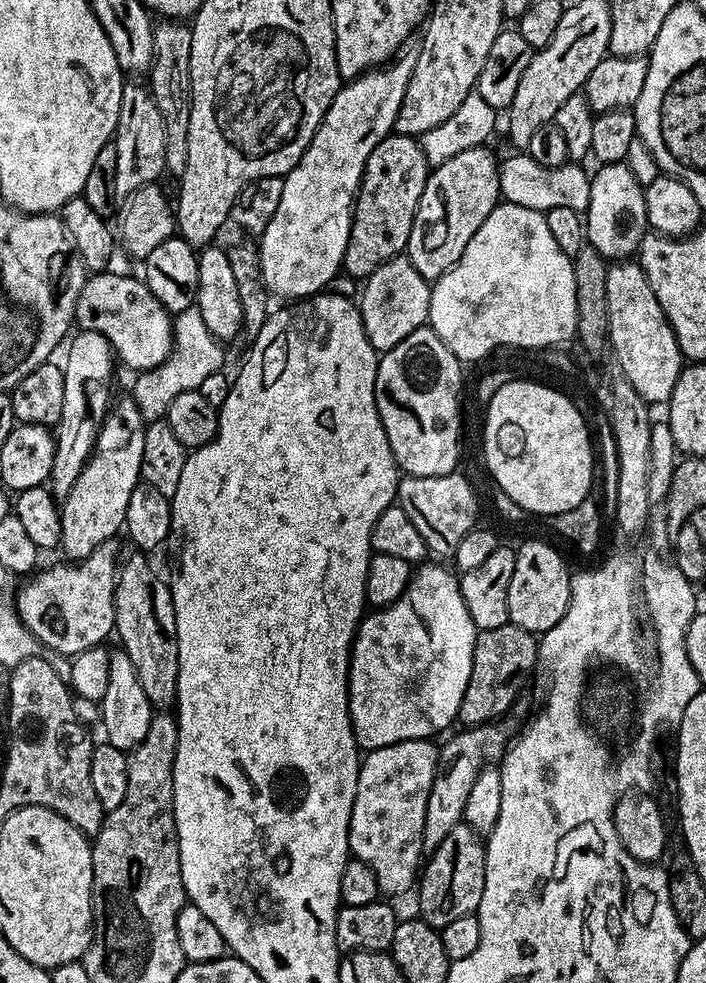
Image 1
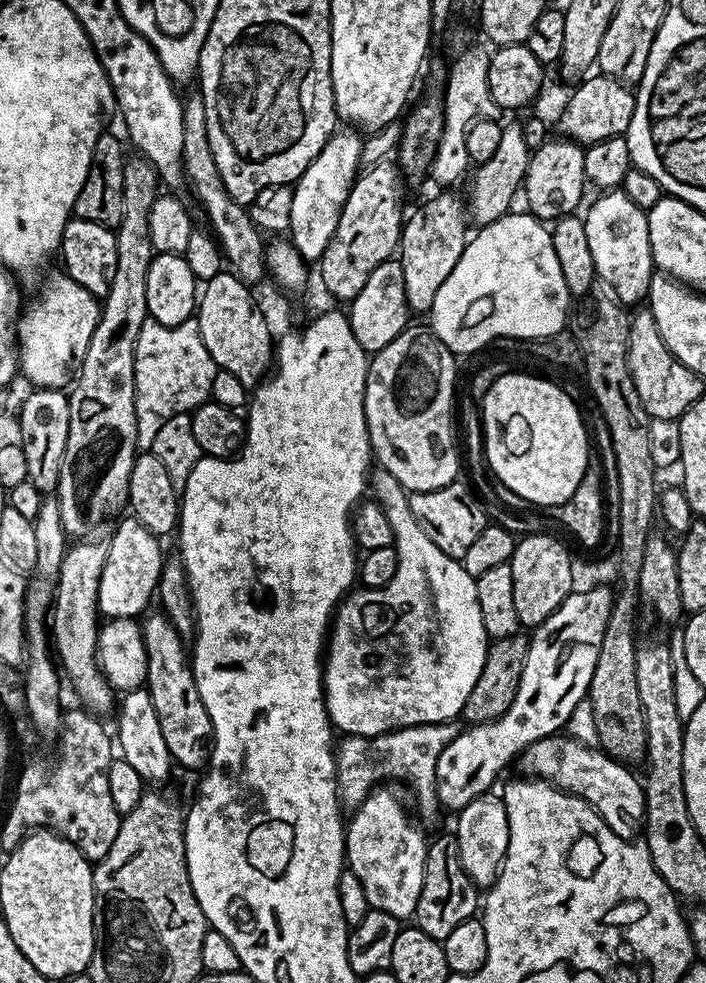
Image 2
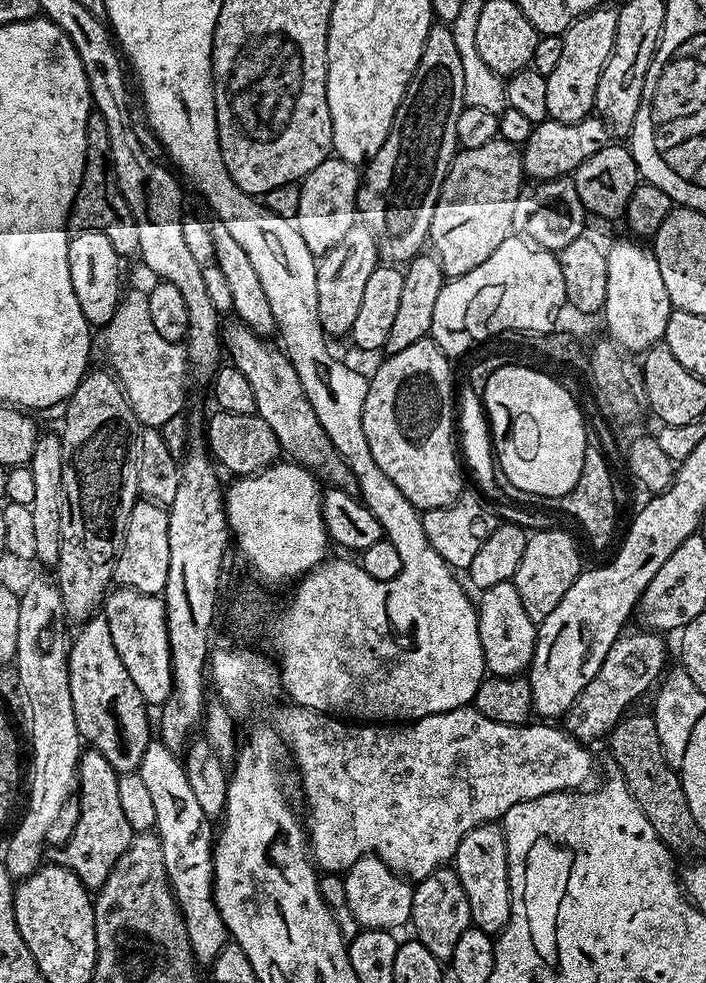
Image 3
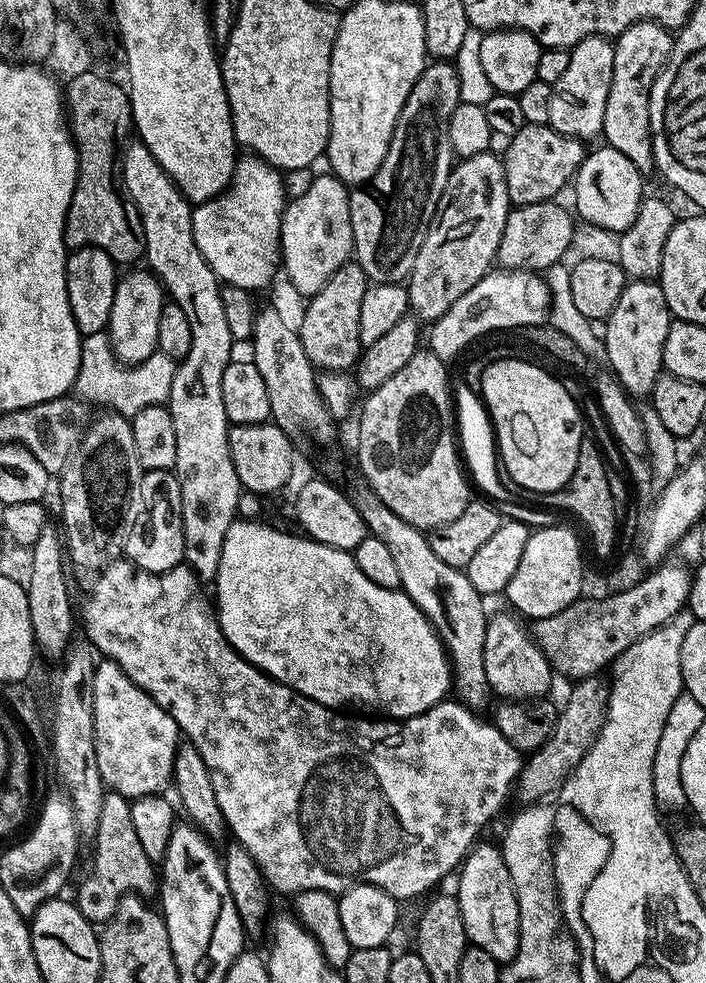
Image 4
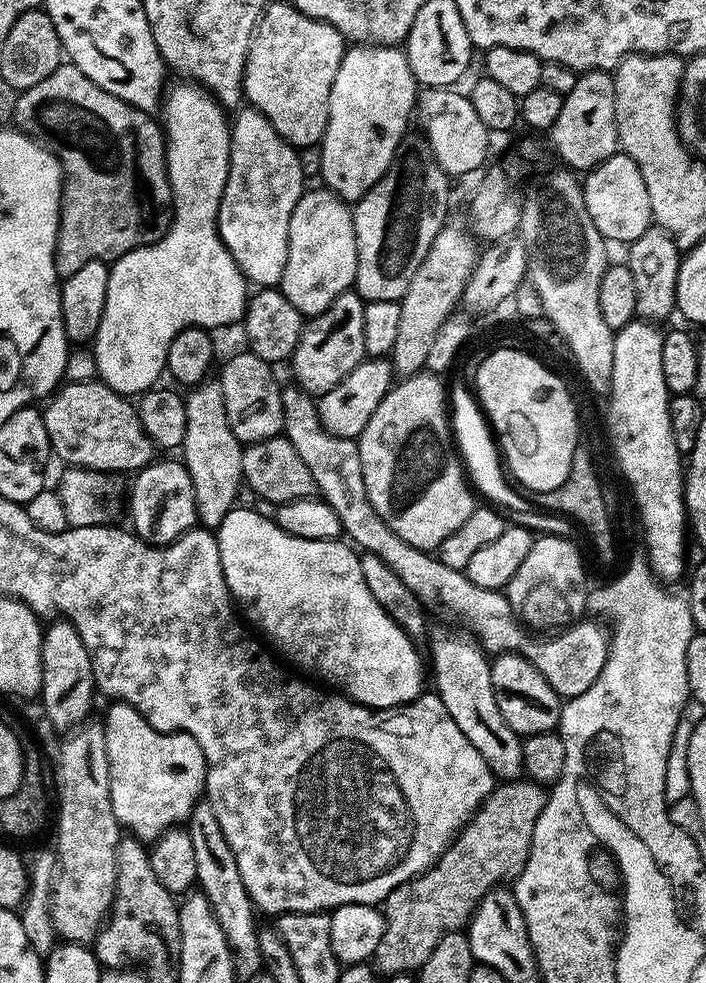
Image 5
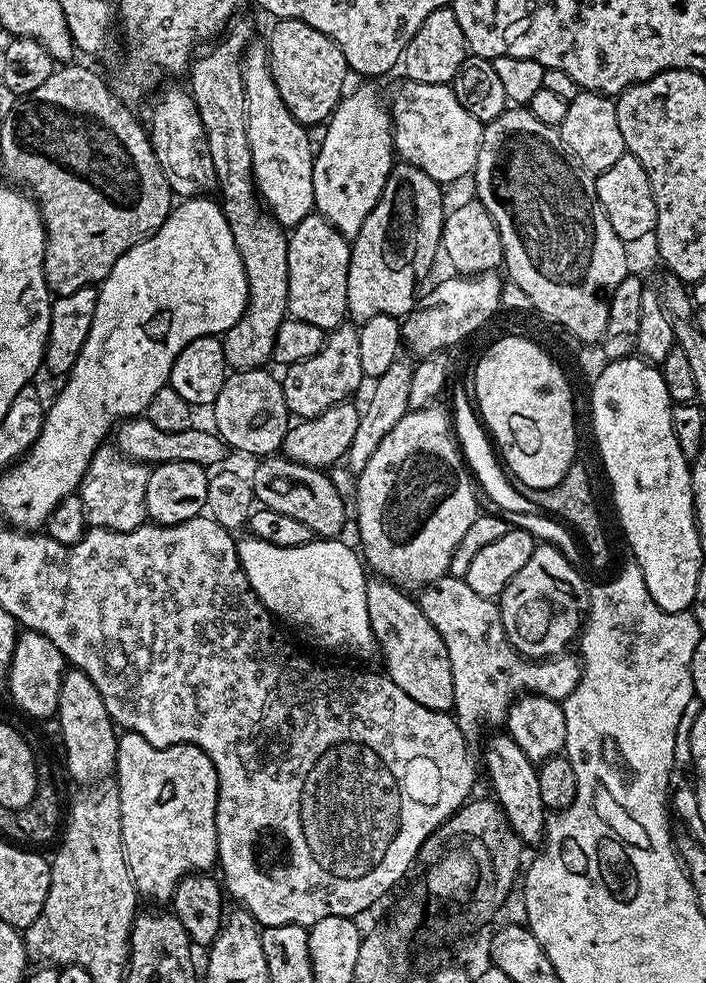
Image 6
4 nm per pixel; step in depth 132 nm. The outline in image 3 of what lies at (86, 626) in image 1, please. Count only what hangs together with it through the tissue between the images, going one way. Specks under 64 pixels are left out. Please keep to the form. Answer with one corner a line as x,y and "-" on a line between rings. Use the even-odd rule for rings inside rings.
137,499
134,510
130,510
130,522
126,526
124,547
116,558
116,574
114,577
117,585
133,588
147,596
160,596
166,586
166,574
170,574
170,522
168,521
168,508
153,500

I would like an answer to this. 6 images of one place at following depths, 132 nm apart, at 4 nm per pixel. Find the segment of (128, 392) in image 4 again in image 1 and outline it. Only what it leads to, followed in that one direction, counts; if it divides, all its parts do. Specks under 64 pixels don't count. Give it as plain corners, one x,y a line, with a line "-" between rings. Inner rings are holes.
195,306
175,313
172,322
172,352
162,363
139,373
132,384
130,399
138,406
145,422
163,420
170,410
170,402
178,394
195,392
209,374
221,371
224,365
224,352
221,341
202,322
202,314

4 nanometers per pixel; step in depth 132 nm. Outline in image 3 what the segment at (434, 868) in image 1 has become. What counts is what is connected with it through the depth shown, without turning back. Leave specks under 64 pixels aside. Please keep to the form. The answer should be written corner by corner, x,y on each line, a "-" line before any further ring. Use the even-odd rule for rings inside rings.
445,866
434,870
425,880
419,881
413,887
412,919
410,924
411,927
416,927
416,932
414,932
415,939
420,940
422,946
426,946
426,950
430,950
430,954
434,954
434,958
438,958
442,962
451,961
454,954
454,945
458,943
458,938
462,938
464,931
472,924
470,902
466,898
466,890
462,890
455,867

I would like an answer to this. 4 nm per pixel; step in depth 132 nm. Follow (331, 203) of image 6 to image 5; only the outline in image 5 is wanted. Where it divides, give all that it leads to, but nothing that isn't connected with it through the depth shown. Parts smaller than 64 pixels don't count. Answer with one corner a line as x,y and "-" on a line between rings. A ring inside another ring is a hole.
387,44
349,47
330,90
330,114
319,173
323,183
346,201
361,200
392,165
398,146
406,139
408,119
413,119
417,99
418,85
403,47

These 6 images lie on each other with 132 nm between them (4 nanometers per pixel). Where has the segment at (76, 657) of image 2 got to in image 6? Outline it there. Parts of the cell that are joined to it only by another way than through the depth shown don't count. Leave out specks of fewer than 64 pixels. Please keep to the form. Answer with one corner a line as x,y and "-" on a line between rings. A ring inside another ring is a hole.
124,732
116,742
116,771
114,779
120,795
120,817
122,818
122,846
132,881
136,883
137,893
141,897
149,896
152,900
171,901
174,890
184,876
191,876
193,872
207,873
208,868
218,860
218,826
216,825
216,811
218,810
218,774
210,762
210,758
196,744
175,744
169,748
155,748
142,738
137,732

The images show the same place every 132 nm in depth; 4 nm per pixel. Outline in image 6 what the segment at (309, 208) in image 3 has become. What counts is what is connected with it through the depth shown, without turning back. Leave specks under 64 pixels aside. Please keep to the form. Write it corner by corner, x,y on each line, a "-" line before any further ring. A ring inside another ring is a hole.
310,214
302,218
288,238
288,316
325,330
335,330
345,323
346,278
351,261
349,237
342,235
324,216

